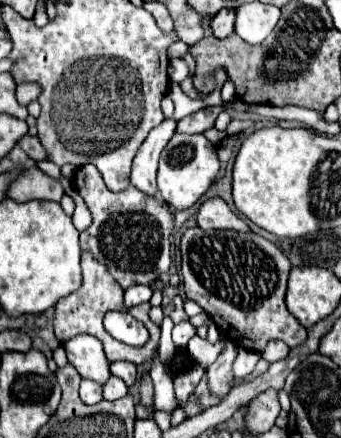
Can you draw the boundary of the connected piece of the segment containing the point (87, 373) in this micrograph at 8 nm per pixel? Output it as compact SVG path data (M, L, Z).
M80 335L72 341L62 343L62 347L66 349L68 361L76 367L76 371L80 371L80 375L84 379L92 379L100 385L104 385L110 379L110 375L112 375L110 363L96 337Z

